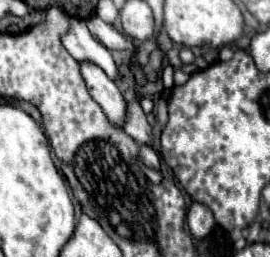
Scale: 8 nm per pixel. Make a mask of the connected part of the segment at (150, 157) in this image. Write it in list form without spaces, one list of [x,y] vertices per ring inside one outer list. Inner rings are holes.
[[[140,145],[140,159],[142,159],[142,163],[146,167],[160,169],[160,157],[158,157],[158,153],[150,145]]]

